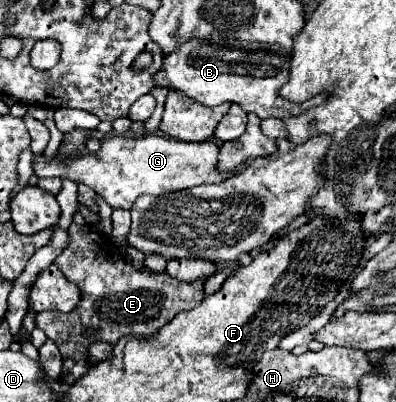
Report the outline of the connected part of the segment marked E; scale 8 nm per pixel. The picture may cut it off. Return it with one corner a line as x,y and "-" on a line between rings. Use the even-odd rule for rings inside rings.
72,223
68,233
70,233
68,249
64,249
64,253
60,253
60,257
54,263
68,281
74,281
78,285
80,303
70,313
40,311
40,313
36,313
34,321
36,321
36,327
40,327
48,335
48,339
52,339
56,343
56,347
60,349
62,361
64,361
62,381
66,385
72,385
76,379
80,379
90,369
90,365
86,361
88,345
92,345
96,341
116,343
120,337
126,337
126,335
152,337
160,327
170,323
180,311
188,311
188,309
194,309
196,305
200,305
200,301
204,299
204,281
184,283
184,281
176,281
174,277
168,277
166,273
158,275
158,273
152,273
150,269
138,271
124,257
116,255
114,243
106,235
100,235
92,225

